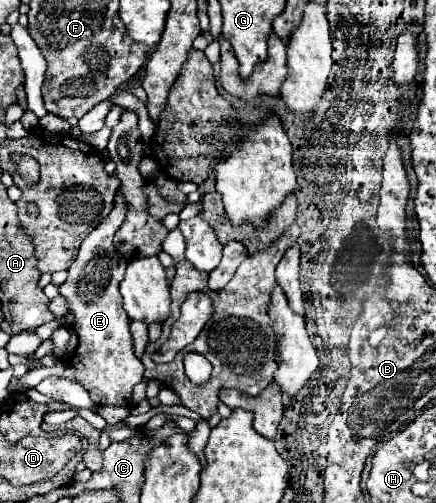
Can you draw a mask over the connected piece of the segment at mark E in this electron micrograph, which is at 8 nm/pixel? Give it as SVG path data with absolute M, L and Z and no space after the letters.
M115 195L115 207L113 211L107 215L107 219L93 229L81 243L79 247L79 255L73 261L73 265L69 267L69 277L67 281L61 285L61 295L67 299L68 312L75 313L75 321L69 326L71 337L67 344L62 361L74 367L77 370L77 381L89 391L91 399L95 405L123 405L123 407L131 407L131 391L133 385L137 385L143 379L143 363L135 357L133 351L133 337L129 333L129 317L125 313L125 309L121 307L121 293L119 293L119 283L123 279L125 273L125 259L115 251L113 247L113 235L115 231L121 227L123 219L125 219L125 201L121 199L121 195Z

